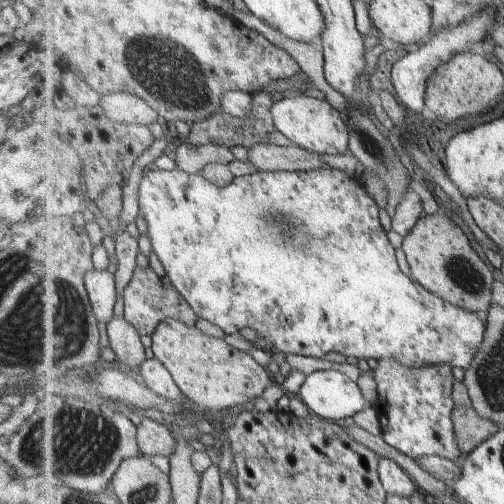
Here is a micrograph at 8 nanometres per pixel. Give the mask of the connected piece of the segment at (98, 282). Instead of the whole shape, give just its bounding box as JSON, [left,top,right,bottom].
[85,269,117,323]

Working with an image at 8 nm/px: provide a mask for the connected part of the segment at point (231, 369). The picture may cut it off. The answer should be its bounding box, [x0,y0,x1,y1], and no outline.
[151,317,272,412]

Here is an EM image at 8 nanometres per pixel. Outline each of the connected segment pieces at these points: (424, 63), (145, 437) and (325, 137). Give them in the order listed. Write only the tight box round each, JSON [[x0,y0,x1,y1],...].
[[391,2,497,114],[138,417,176,457],[272,96,350,154]]

